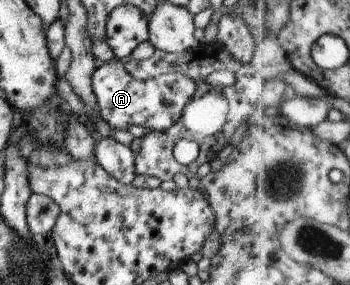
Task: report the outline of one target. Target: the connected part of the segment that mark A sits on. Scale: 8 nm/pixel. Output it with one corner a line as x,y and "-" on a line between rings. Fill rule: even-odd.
115,58
98,63
92,81
99,114
112,130
129,130
131,126
143,126
152,132
166,131
181,120
183,109
196,89
196,82
192,78
185,73
173,73
169,69
152,79
133,78
125,70
125,61

